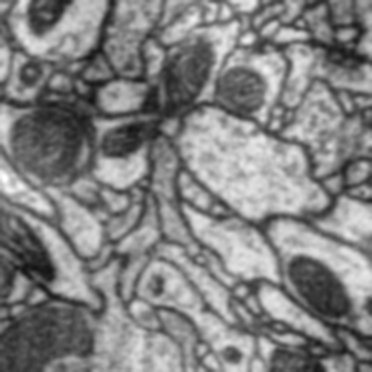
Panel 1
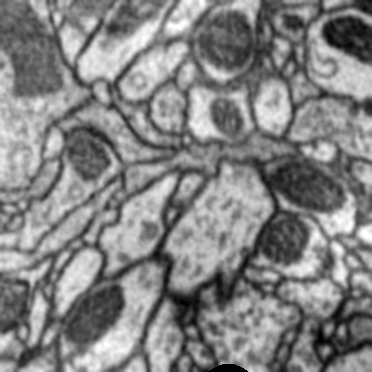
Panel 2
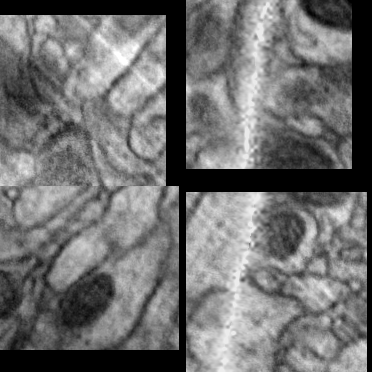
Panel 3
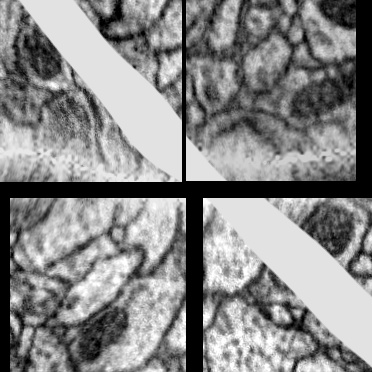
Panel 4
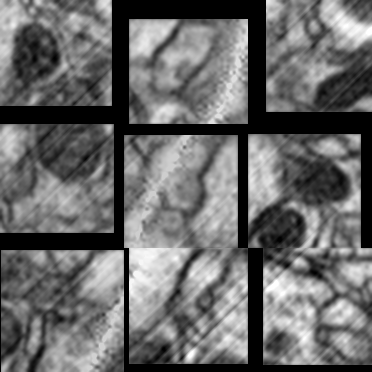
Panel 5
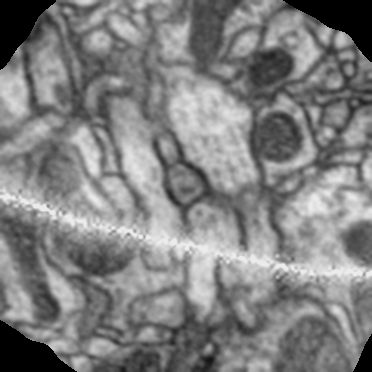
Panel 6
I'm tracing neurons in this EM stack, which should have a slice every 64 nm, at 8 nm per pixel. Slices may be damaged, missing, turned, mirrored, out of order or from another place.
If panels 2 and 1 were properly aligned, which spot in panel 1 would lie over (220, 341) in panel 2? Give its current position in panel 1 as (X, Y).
(342, 158)

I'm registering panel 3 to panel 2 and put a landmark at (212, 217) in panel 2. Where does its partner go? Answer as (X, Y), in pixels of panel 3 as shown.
(205, 235)

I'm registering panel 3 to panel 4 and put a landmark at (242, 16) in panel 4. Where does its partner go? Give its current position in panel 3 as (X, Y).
(232, 29)

